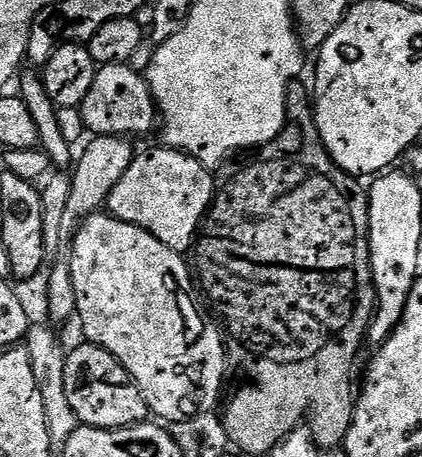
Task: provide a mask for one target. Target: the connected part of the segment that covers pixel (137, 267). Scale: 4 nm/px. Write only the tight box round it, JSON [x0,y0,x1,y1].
[69,213,229,424]

